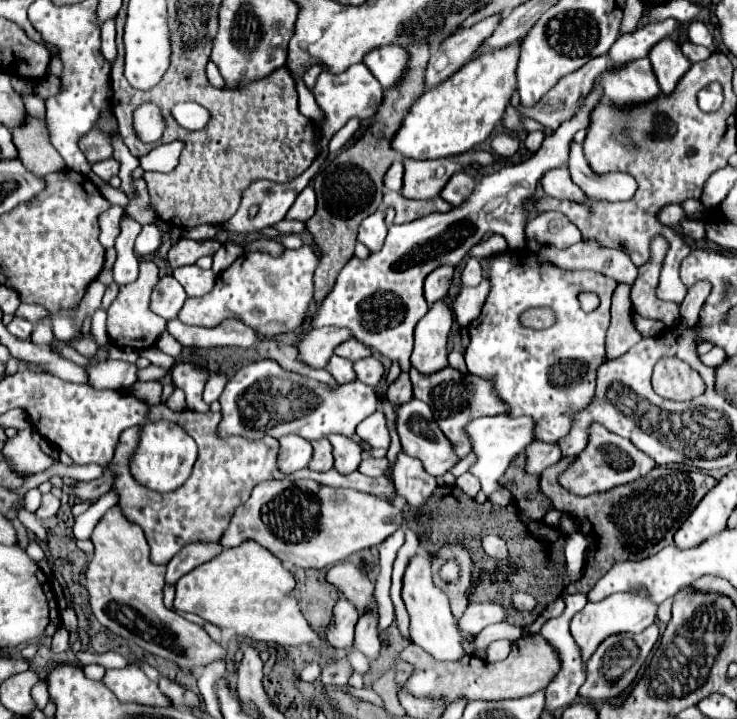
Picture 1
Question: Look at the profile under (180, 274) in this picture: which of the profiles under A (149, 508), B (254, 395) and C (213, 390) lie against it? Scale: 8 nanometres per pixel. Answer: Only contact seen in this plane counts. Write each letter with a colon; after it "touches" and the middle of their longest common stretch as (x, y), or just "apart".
A: apart
B: apart
C: apart

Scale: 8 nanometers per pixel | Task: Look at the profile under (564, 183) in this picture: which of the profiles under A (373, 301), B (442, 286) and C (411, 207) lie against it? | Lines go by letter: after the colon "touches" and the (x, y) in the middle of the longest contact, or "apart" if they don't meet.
A: touches (549, 170)
B: apart
C: apart

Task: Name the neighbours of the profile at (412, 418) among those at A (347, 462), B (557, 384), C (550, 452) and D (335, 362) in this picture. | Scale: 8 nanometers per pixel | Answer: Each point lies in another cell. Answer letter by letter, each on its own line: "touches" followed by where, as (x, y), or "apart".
A: apart
B: apart
C: apart
D: apart

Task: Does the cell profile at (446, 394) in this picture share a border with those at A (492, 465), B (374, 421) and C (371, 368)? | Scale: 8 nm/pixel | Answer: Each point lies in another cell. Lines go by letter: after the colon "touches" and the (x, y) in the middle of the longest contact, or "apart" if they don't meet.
A: touches (472, 420)
B: apart
C: apart

